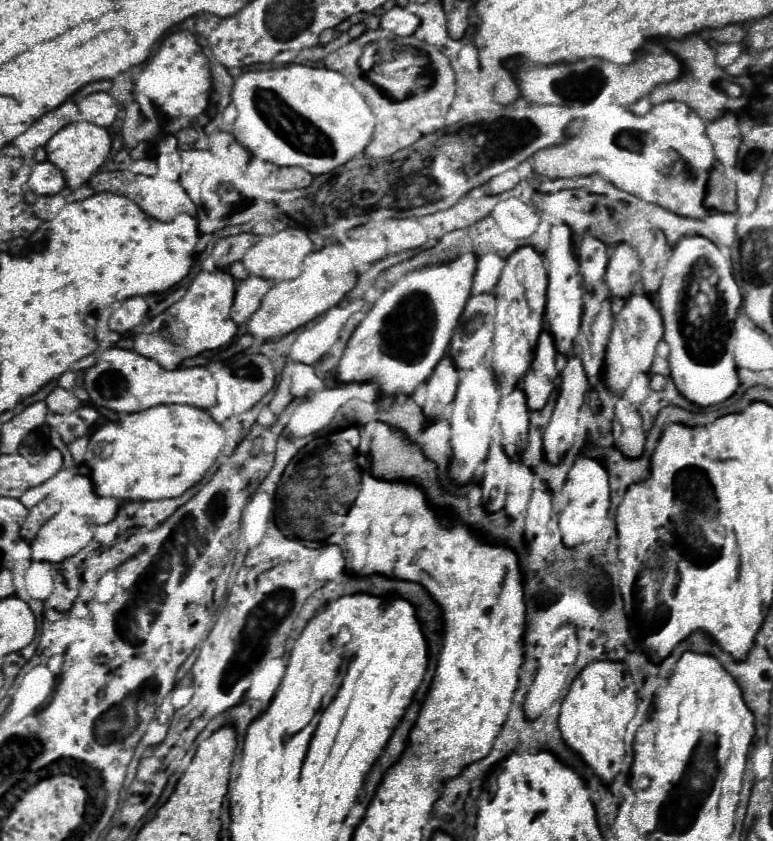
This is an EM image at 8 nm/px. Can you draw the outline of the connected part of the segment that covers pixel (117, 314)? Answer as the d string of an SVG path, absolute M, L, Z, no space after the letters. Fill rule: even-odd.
M140 295L128 297L122 303L122 307L112 313L108 327L114 331L120 331L120 333L134 329L136 325L140 325L146 319L146 313L148 313L148 303L144 297L140 297Z

